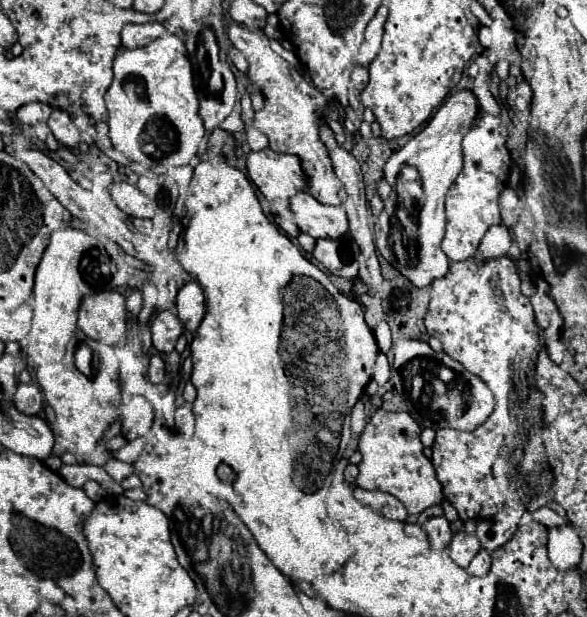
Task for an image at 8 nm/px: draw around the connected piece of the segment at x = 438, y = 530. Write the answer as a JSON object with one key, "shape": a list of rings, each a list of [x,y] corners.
{"shape":[[[444,516],[428,518],[428,520],[422,524],[422,528],[428,532],[432,546],[436,546],[436,548],[448,546],[448,542],[450,542],[450,538],[452,538],[452,530],[450,530],[450,522],[448,522]]]}

